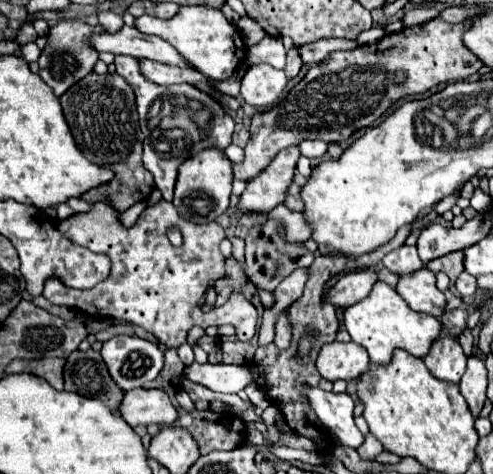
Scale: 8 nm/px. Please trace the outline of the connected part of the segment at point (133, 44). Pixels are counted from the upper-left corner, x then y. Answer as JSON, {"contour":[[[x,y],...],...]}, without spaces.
{"contour":[[[127,25],[117,33],[93,33],[93,37],[89,37],[89,45],[93,45],[93,49],[97,49],[99,53],[109,51],[115,55],[131,55],[135,59],[151,59],[167,65],[189,67],[167,41],[139,33],[135,27]]]}

